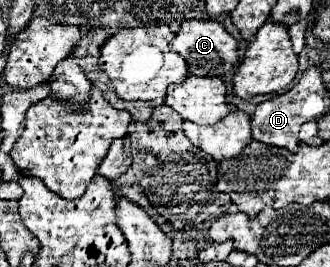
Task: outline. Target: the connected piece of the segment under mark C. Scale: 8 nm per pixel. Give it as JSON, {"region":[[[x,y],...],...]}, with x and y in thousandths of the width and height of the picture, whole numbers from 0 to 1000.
{"region":[[[597,71],[555,79],[542,124],[518,154],[518,176],[567,228],[573,281],[603,281],[603,288],[658,281],[658,288],[676,288],[724,236],[718,154],[706,146],[700,124],[688,124],[688,109],[664,79],[597,79]]]}

